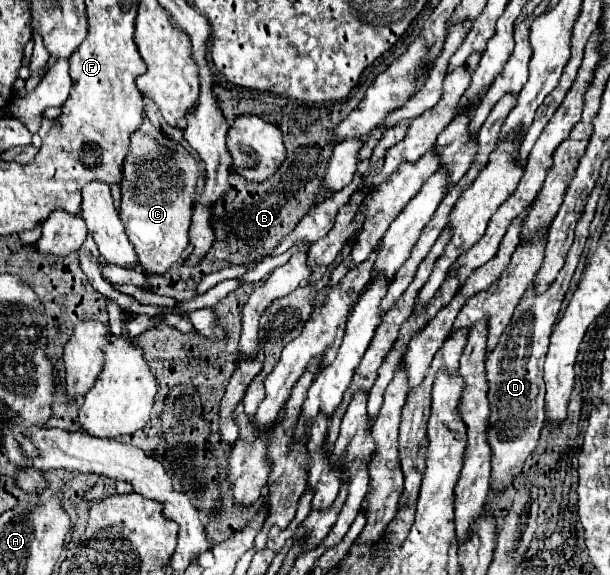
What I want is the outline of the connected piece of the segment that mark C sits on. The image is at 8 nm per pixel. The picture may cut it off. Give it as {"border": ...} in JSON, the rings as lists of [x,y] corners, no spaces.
{"border":[[[143,116],[141,128],[131,136],[129,156],[125,156],[123,180],[119,186],[121,220],[135,246],[139,264],[147,274],[163,274],[169,266],[183,260],[183,252],[189,244],[189,216],[193,214],[199,176],[199,162],[177,140],[165,136]]]}

